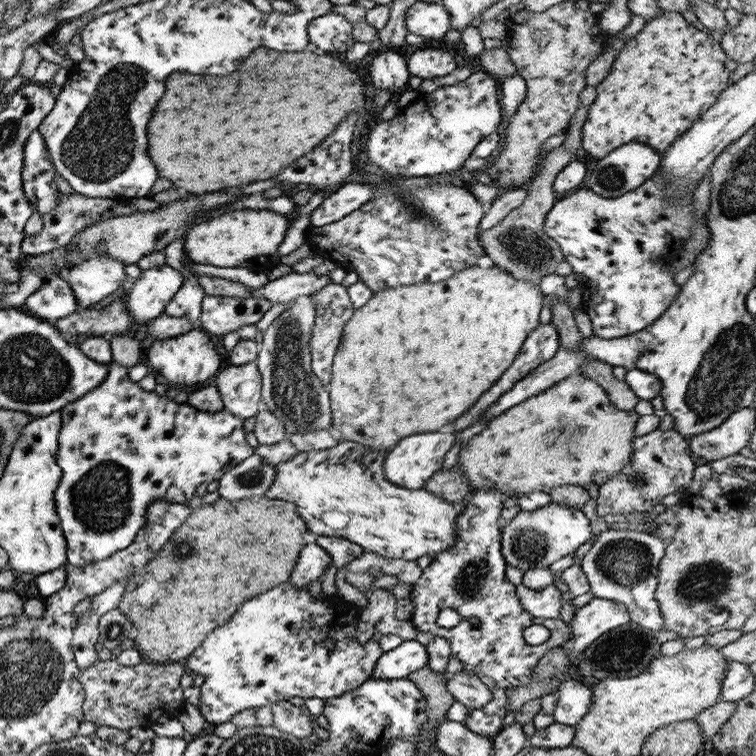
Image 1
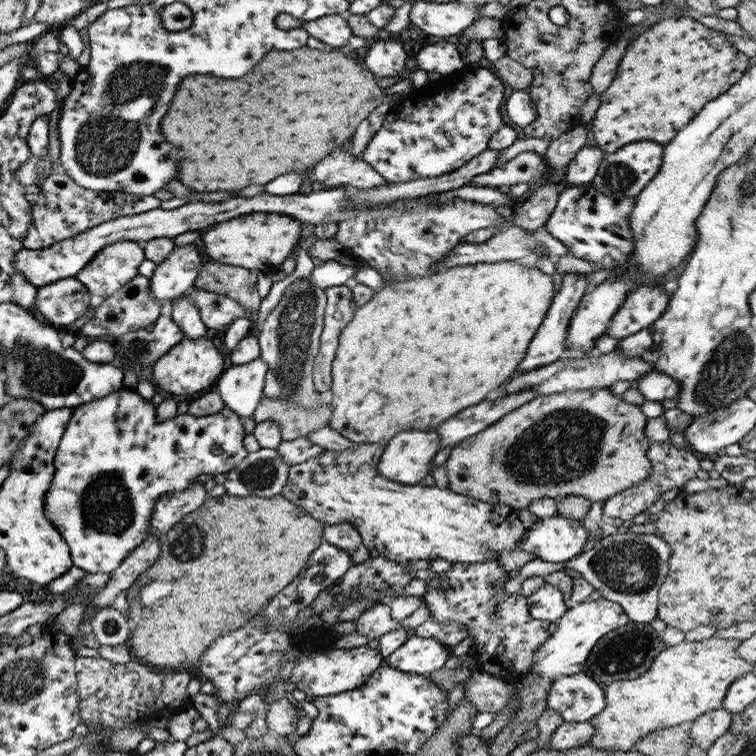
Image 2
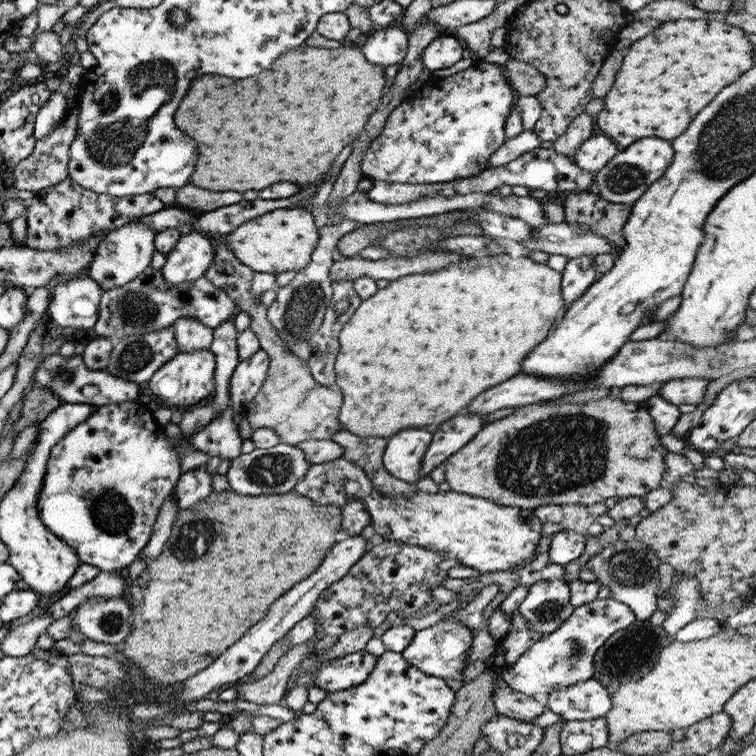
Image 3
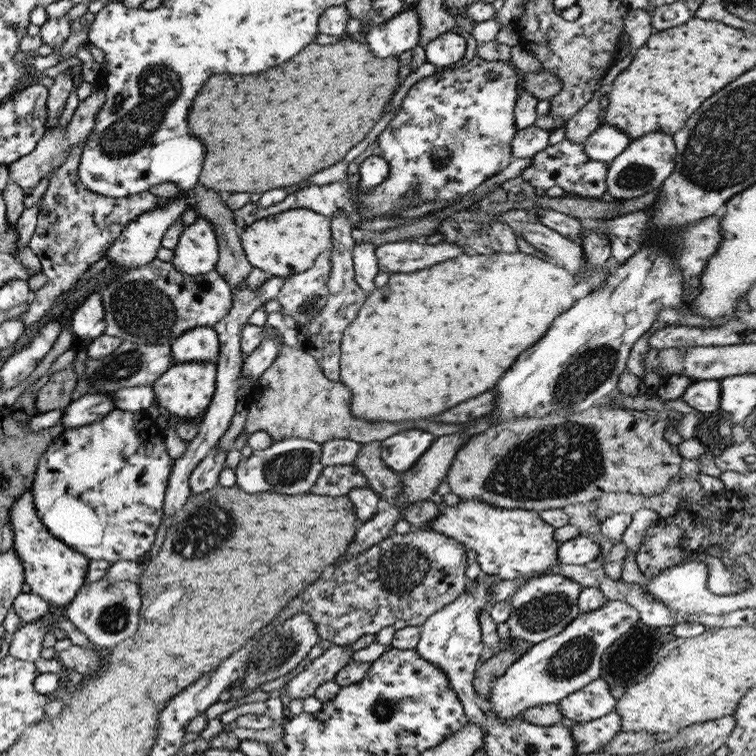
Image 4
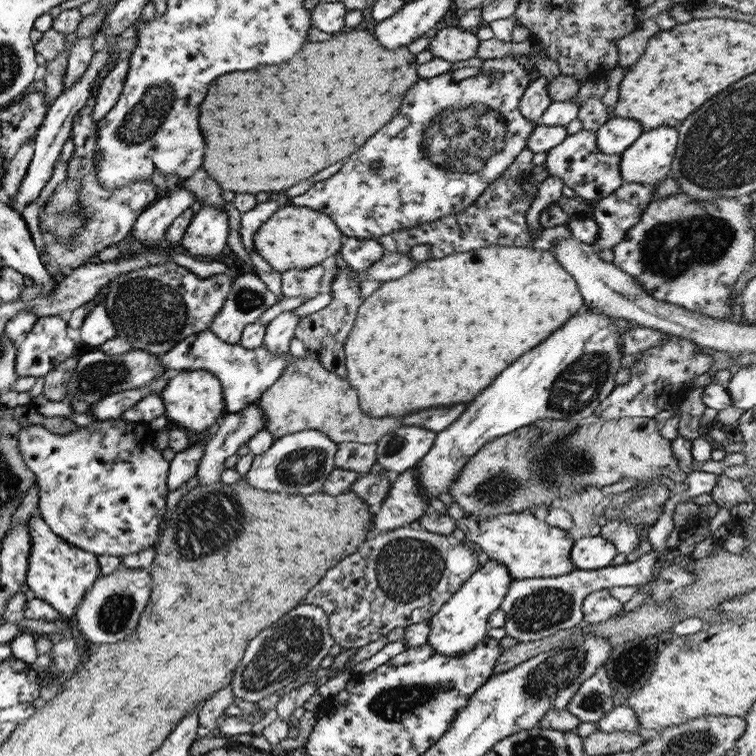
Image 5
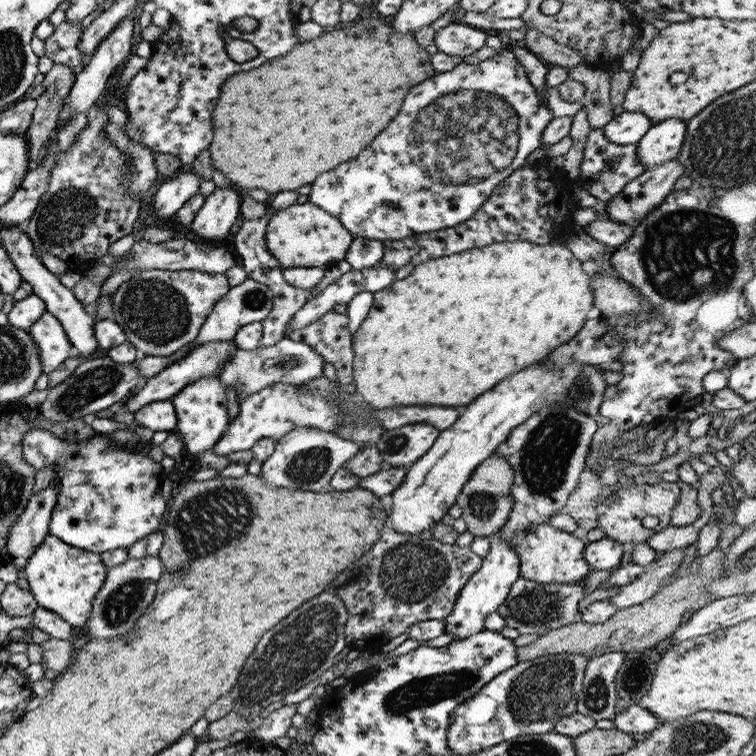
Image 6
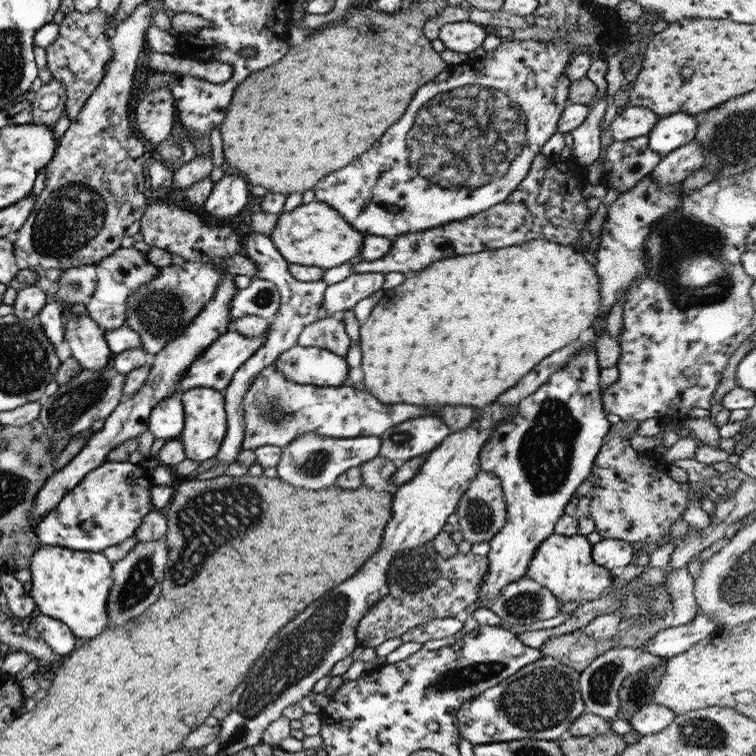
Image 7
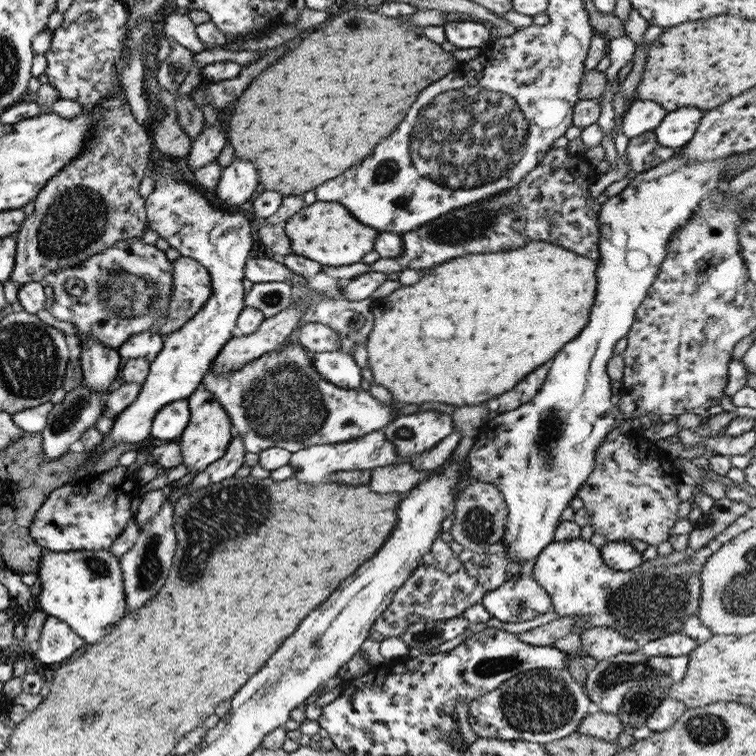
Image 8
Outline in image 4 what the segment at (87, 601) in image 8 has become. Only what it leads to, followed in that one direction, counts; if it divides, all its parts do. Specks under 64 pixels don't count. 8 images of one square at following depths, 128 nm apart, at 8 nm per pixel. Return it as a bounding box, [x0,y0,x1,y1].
[9,489,89,608]

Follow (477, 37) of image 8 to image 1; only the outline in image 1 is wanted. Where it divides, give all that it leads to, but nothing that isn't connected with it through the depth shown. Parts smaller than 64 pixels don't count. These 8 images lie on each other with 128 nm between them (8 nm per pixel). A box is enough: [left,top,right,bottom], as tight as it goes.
[406,47,458,80]

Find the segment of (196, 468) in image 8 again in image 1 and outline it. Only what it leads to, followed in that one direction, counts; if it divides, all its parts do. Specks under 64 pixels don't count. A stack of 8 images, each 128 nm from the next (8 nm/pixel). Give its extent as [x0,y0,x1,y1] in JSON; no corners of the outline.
[147,327,226,386]

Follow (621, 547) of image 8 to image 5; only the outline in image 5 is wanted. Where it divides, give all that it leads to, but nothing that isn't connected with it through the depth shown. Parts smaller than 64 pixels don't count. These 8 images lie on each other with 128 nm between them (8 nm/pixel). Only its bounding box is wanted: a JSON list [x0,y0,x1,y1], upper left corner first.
[571,536,620,571]

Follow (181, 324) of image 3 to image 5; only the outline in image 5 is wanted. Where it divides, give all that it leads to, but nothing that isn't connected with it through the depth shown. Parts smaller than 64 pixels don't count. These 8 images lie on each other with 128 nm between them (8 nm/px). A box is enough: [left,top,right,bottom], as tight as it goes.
[161,329,294,413]

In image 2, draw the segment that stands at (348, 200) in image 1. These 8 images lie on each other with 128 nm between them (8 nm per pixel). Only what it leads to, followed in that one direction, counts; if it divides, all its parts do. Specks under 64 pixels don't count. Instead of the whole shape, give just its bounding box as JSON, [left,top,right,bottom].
[347,148,501,206]

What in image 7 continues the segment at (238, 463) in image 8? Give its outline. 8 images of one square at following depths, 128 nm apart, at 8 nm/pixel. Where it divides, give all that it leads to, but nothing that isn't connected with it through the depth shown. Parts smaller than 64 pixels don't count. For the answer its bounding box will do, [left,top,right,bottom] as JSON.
[214,231,332,466]

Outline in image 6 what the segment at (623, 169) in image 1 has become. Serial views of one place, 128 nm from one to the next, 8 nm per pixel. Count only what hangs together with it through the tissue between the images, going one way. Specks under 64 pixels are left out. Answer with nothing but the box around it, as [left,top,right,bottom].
[637,118,686,169]

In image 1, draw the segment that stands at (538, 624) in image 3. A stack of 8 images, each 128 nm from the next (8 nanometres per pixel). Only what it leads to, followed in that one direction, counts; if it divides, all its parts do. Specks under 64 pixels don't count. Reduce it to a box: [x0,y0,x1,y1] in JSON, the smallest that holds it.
[516,584,563,620]

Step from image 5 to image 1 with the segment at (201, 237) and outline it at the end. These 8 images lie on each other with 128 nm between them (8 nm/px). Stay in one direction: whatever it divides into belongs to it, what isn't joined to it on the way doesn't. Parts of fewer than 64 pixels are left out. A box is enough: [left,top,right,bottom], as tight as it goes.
[125,263,184,323]

